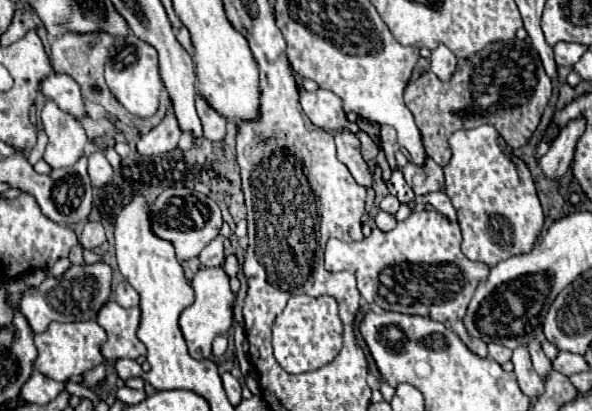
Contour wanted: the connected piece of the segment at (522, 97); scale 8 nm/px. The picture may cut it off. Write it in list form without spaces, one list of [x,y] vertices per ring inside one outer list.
[[[520,39],[486,45],[476,57],[458,59],[458,69],[450,81],[440,81],[428,71],[416,81],[410,81],[404,91],[404,101],[422,131],[426,153],[440,167],[446,167],[450,161],[448,137],[458,129],[472,129],[488,123],[496,127],[510,149],[526,145],[550,97],[552,81],[544,73],[538,53],[528,41]]]

